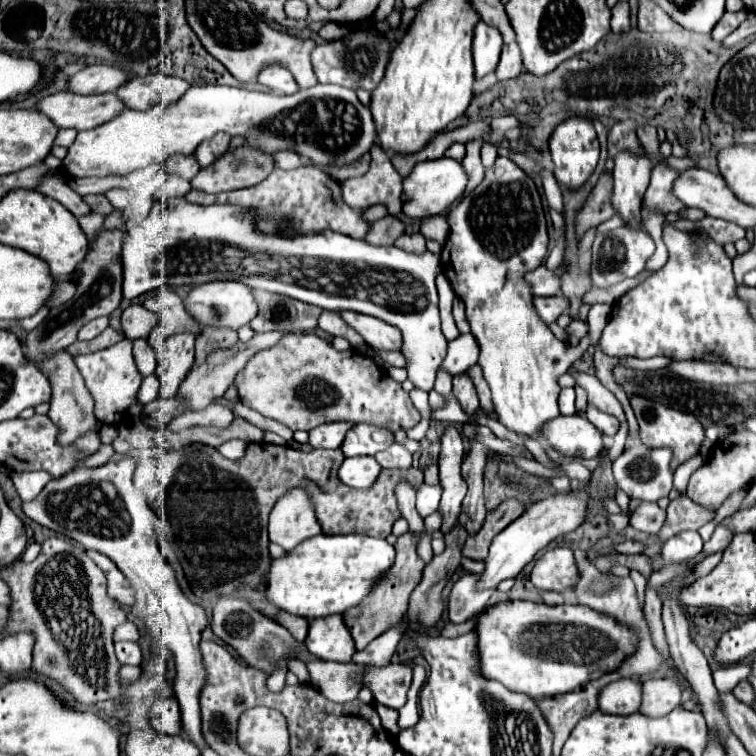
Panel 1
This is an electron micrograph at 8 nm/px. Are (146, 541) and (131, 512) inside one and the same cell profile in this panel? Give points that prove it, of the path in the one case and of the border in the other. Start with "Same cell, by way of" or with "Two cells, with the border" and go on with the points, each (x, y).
Same cell, by way of (137, 526)

